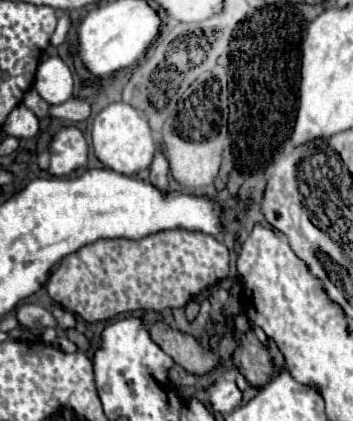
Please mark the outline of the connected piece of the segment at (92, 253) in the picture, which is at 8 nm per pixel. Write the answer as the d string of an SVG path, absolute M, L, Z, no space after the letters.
M161 231L143 239L99 239L77 253L67 255L47 281L47 291L63 309L81 315L85 321L109 321L121 313L137 309L179 309L185 307L203 289L217 285L229 275L229 249L211 235L187 231Z

